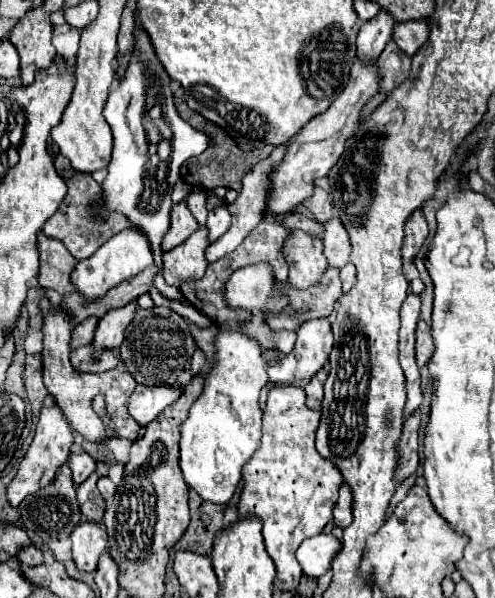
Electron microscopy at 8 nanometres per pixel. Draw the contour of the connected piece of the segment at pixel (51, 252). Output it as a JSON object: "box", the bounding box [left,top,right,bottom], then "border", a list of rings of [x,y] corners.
{"box":[37,231,75,295],"border":[[[43,231],[37,233],[37,249],[39,249],[39,285],[45,289],[53,289],[59,295],[71,293],[73,285],[69,283],[69,275],[75,267],[75,259],[65,251],[63,243],[47,237]]]}

